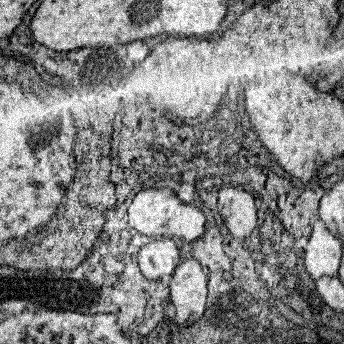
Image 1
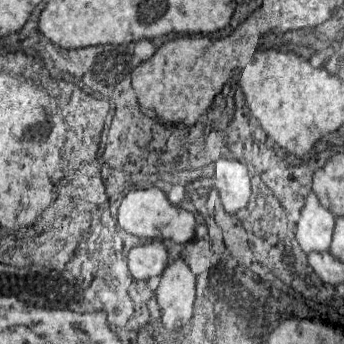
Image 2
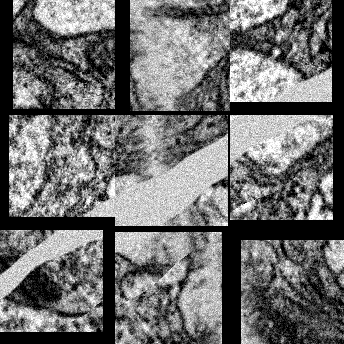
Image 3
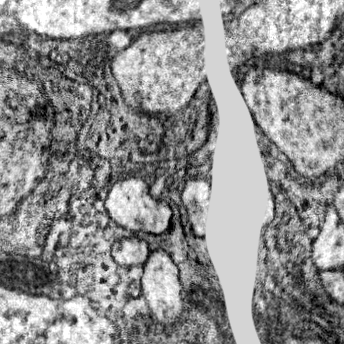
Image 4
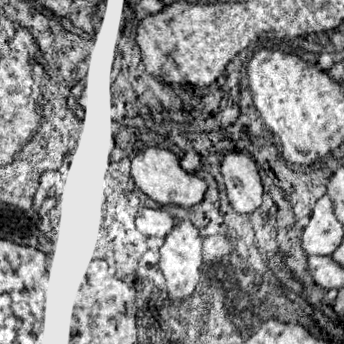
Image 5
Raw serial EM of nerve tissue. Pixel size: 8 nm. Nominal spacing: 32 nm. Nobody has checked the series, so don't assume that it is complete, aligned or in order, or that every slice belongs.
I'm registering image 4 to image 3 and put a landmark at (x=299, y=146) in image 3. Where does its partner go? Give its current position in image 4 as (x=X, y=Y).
(x=335, y=144)

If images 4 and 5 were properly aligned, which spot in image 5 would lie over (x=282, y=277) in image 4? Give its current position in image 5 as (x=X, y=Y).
(x=273, y=258)

